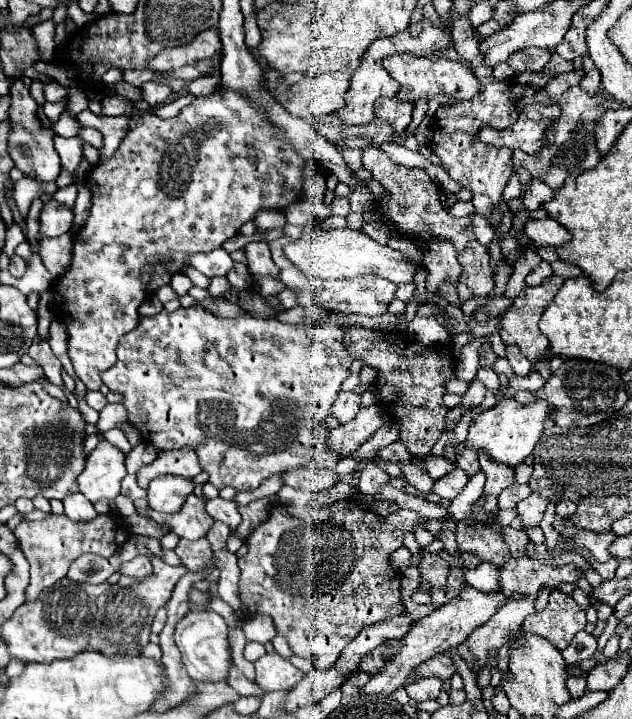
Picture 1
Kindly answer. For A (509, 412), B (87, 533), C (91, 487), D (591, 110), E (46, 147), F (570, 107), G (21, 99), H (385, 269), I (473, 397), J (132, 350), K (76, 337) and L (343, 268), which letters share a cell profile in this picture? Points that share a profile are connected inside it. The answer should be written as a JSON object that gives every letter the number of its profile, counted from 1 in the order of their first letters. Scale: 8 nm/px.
{"A":1,"B":2,"C":3,"D":4,"E":5,"F":4,"G":5,"H":6,"I":7,"J":8,"K":9,"L":6}

